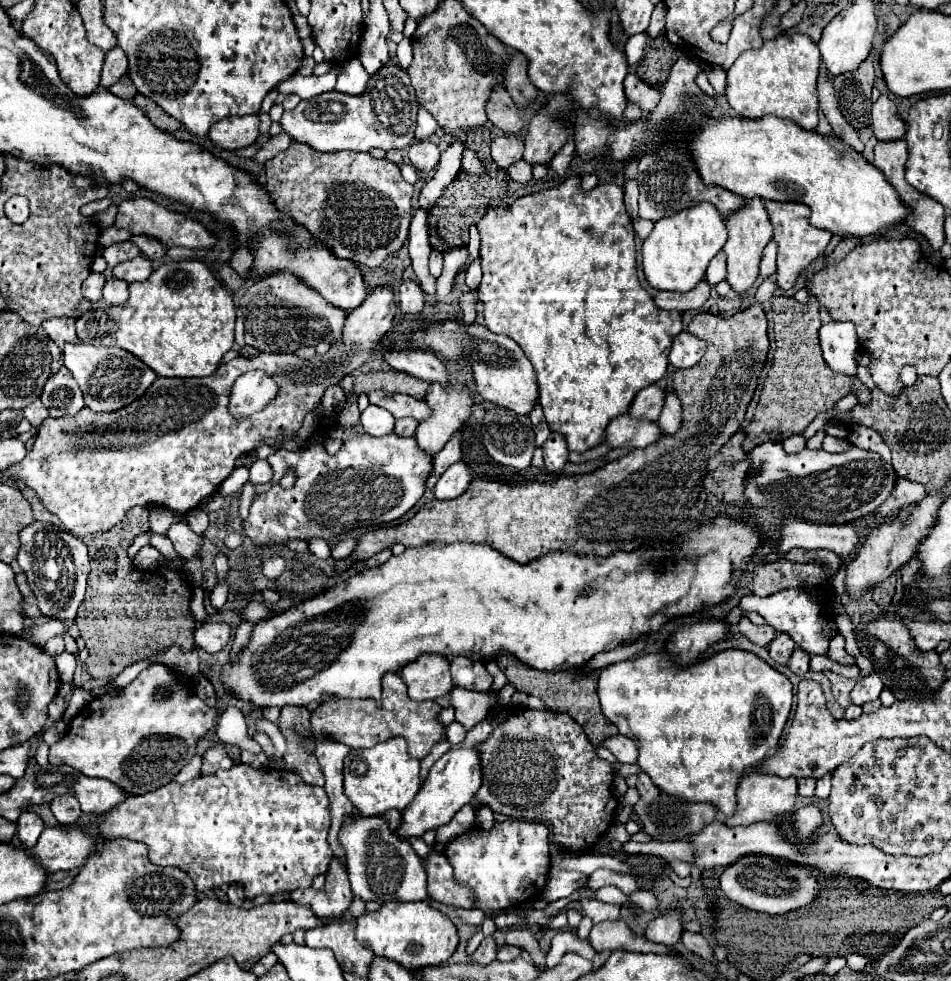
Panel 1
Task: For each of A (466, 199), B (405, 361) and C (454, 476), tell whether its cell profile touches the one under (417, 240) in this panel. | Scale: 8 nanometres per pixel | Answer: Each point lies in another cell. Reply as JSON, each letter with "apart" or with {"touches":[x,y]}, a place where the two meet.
{"A":{"touches":[428,230]},"B":"apart","C":"apart"}

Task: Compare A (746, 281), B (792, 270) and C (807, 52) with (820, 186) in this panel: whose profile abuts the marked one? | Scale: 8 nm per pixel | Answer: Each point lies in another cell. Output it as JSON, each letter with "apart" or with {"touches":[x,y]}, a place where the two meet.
{"A":{"touches":[755,196]},"B":{"touches":[809,215]},"C":{"touches":[780,118]}}

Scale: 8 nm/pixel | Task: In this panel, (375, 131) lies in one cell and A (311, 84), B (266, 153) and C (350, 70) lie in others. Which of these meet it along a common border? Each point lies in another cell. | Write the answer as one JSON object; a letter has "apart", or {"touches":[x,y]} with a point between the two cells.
{"A":{"touches":[318,96]},"B":{"touches":[288,134]},"C":{"touches":[354,94]}}

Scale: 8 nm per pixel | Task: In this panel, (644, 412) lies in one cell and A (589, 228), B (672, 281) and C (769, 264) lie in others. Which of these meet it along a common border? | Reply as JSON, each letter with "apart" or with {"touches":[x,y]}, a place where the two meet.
{"A":{"touches":[637,393]},"B":"apart","C":"apart"}

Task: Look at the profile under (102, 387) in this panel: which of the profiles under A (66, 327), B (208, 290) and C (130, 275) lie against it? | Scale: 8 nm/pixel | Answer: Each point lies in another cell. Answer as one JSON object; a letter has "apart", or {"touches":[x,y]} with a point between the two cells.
{"A":{"touches":[68,342]},"B":{"touches":[125,350]},"C":"apart"}

